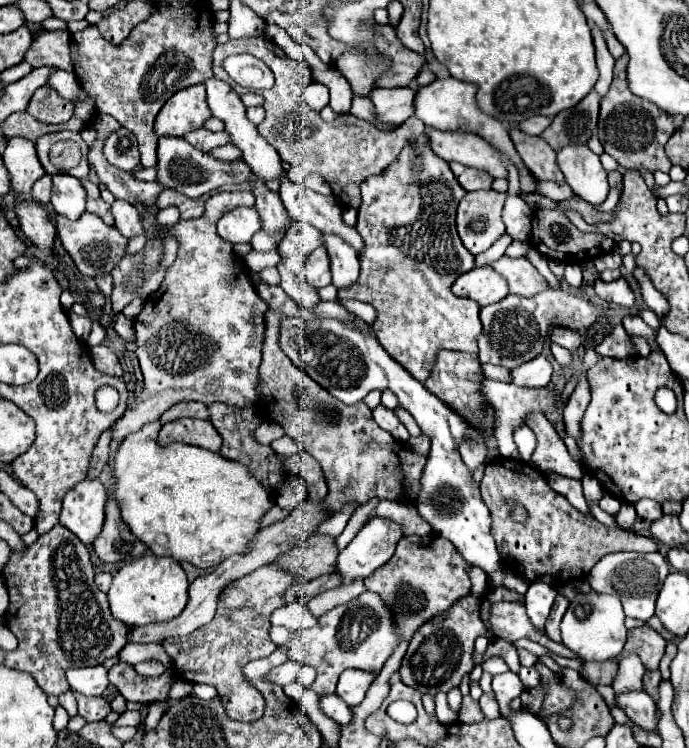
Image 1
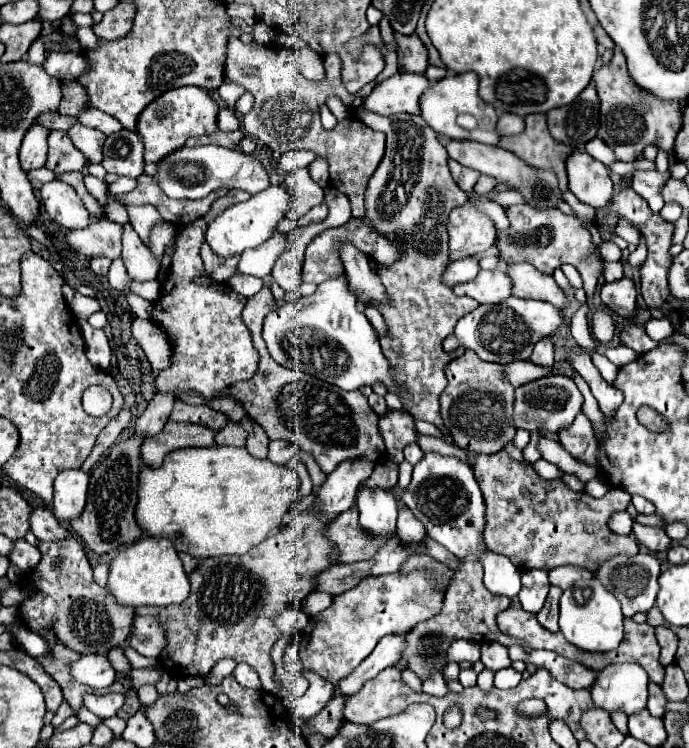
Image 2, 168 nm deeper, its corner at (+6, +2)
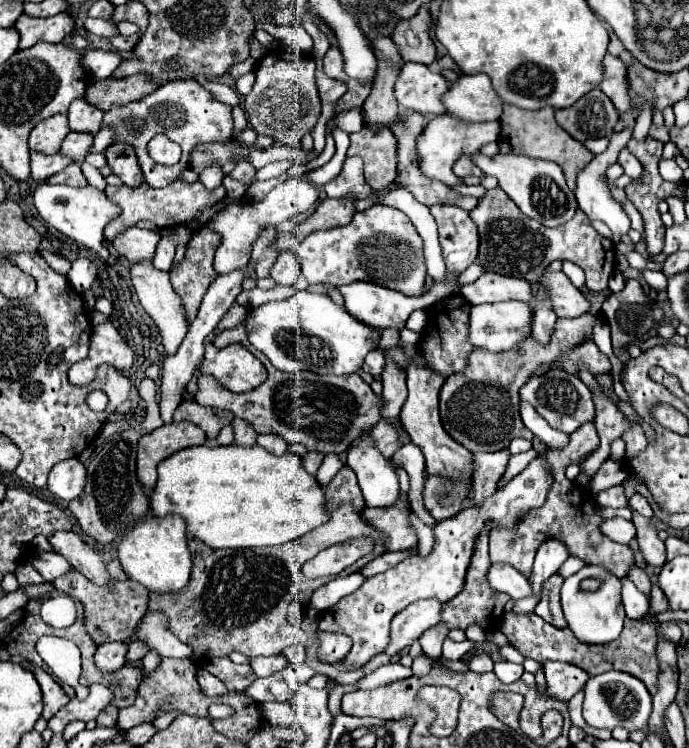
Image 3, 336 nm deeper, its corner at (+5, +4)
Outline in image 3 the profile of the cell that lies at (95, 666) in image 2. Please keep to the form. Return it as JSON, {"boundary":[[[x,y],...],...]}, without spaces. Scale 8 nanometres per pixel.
{"boundary":[[[125,642],[101,644],[95,652],[95,666],[101,672],[115,672],[125,664],[125,652],[127,652]]]}

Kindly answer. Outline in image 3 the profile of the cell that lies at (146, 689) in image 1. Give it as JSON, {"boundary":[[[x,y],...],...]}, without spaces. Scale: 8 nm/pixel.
{"boundary":[[[133,640],[133,642],[129,642],[129,646],[127,646],[127,662],[129,662],[129,664],[141,662],[141,658],[143,658],[147,652],[149,652],[149,648],[147,648],[143,642]]]}

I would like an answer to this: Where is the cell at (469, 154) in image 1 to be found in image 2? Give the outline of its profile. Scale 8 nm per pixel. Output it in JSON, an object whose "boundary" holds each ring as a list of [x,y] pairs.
{"boundary":[[[446,140],[444,142],[446,150],[448,150],[448,156],[454,158],[456,162],[472,168],[472,170],[478,170],[480,174],[486,174],[486,176],[492,176],[496,178],[500,184],[506,184],[510,190],[516,190],[524,196],[526,204],[538,208],[538,210],[550,210],[550,208],[558,208],[560,202],[564,202],[562,198],[562,192],[558,188],[558,178],[552,170],[538,170],[538,168],[532,168],[530,164],[526,164],[524,160],[520,160],[516,154],[500,148],[500,146],[488,146],[488,144],[480,144],[480,142],[470,142],[470,140]]]}

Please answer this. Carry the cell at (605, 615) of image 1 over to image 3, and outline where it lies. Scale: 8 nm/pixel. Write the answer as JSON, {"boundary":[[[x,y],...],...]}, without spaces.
{"boundary":[[[583,566],[577,574],[569,576],[561,588],[561,606],[565,612],[565,620],[571,628],[571,632],[577,636],[577,640],[585,644],[607,644],[611,640],[617,640],[623,630],[625,610],[621,604],[621,580],[613,576],[607,568],[601,566]]]}

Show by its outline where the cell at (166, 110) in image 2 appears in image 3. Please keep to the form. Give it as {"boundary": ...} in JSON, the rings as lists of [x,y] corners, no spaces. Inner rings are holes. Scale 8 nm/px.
{"boundary":[[[175,80],[175,82],[167,82],[161,88],[157,88],[155,92],[151,92],[149,96],[143,96],[141,100],[135,100],[127,106],[115,106],[113,110],[109,110],[103,118],[105,124],[113,126],[115,138],[119,142],[127,142],[131,146],[135,146],[137,152],[137,160],[139,166],[143,170],[145,182],[151,184],[153,188],[161,188],[167,186],[171,182],[175,182],[179,178],[179,174],[189,168],[189,154],[191,150],[201,144],[201,142],[215,142],[215,140],[229,140],[233,136],[233,118],[231,118],[231,106],[217,102],[197,80]],[[129,118],[137,118],[143,120],[143,126],[139,130],[129,128],[127,120]],[[155,134],[167,134],[167,138],[171,138],[173,142],[177,142],[183,150],[183,156],[177,164],[173,166],[161,166],[157,162],[153,162],[147,154],[147,142],[155,136]]]}

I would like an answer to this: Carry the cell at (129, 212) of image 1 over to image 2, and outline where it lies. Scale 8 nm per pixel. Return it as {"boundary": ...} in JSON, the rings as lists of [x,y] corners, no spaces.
{"boundary":[[[124,224],[124,238],[122,238],[122,262],[126,272],[136,282],[156,280],[160,270],[160,260],[152,256],[152,252],[142,244],[138,234],[132,230],[132,224]]]}

